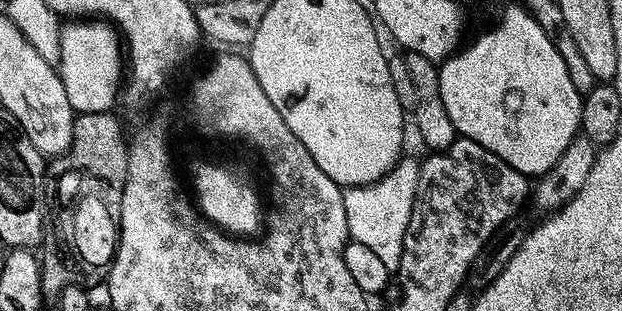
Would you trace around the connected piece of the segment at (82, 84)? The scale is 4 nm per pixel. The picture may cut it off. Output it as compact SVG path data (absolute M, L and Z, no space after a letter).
M74 20L69 24L61 27L60 58L56 65L62 75L64 92L68 92L68 104L78 114L113 111L118 85L124 82L124 50L119 33L102 20Z

